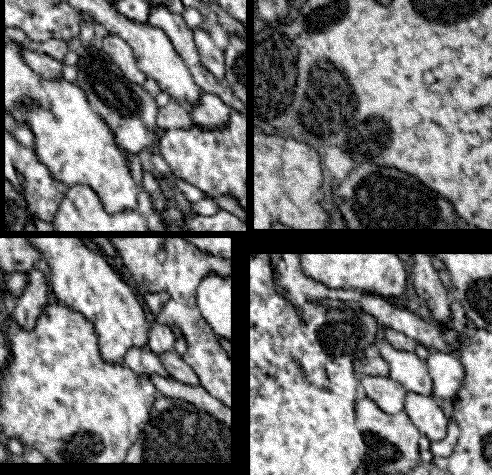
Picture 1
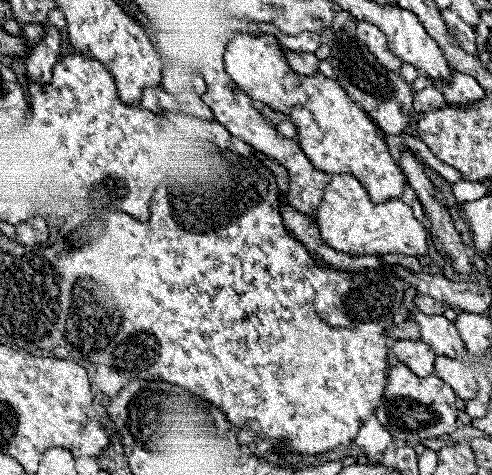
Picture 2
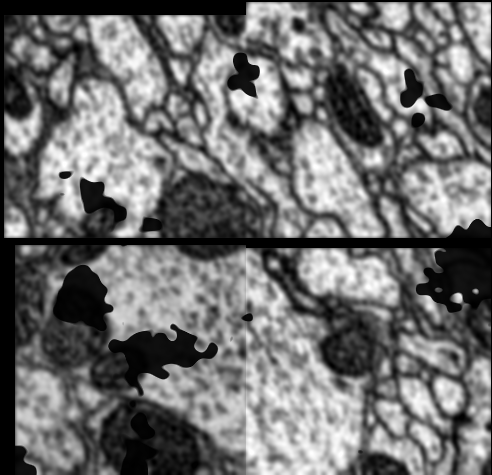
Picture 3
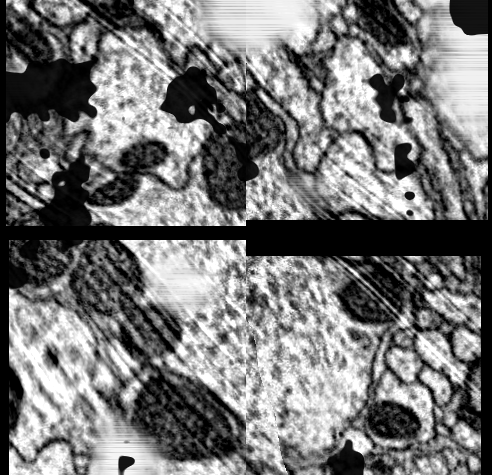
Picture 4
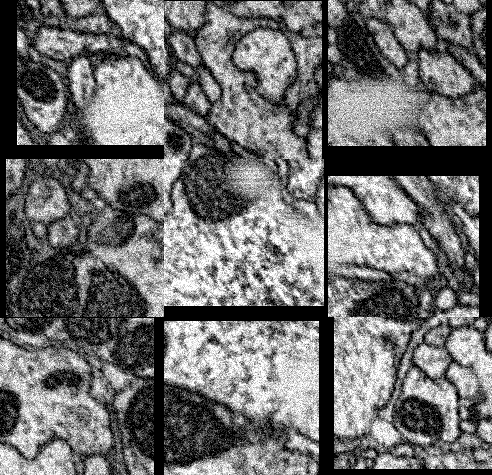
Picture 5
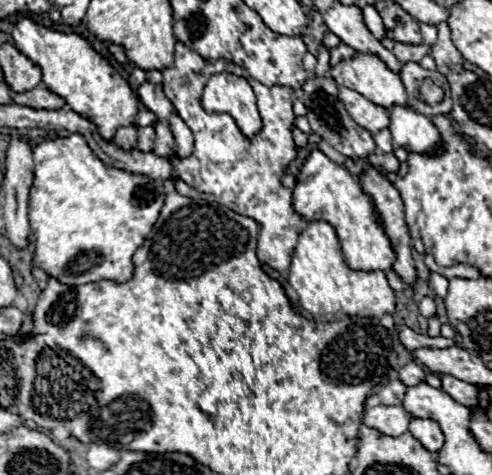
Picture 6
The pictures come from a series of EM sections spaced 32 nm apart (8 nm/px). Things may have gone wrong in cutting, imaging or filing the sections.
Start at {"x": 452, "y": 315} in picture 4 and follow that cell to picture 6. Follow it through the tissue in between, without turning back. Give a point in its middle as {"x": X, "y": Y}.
{"x": 454, "y": 362}

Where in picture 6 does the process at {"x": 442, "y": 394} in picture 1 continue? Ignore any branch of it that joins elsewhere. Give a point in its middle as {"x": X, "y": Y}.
{"x": 462, "y": 392}

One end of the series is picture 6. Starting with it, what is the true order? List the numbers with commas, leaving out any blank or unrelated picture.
6, 5, 4, 3, 2, 1

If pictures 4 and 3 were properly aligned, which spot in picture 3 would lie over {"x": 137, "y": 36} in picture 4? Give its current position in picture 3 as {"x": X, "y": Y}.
{"x": 104, "y": 90}

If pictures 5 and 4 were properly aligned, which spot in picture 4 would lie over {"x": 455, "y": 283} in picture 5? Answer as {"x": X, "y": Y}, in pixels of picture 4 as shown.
{"x": 444, "y": 267}

